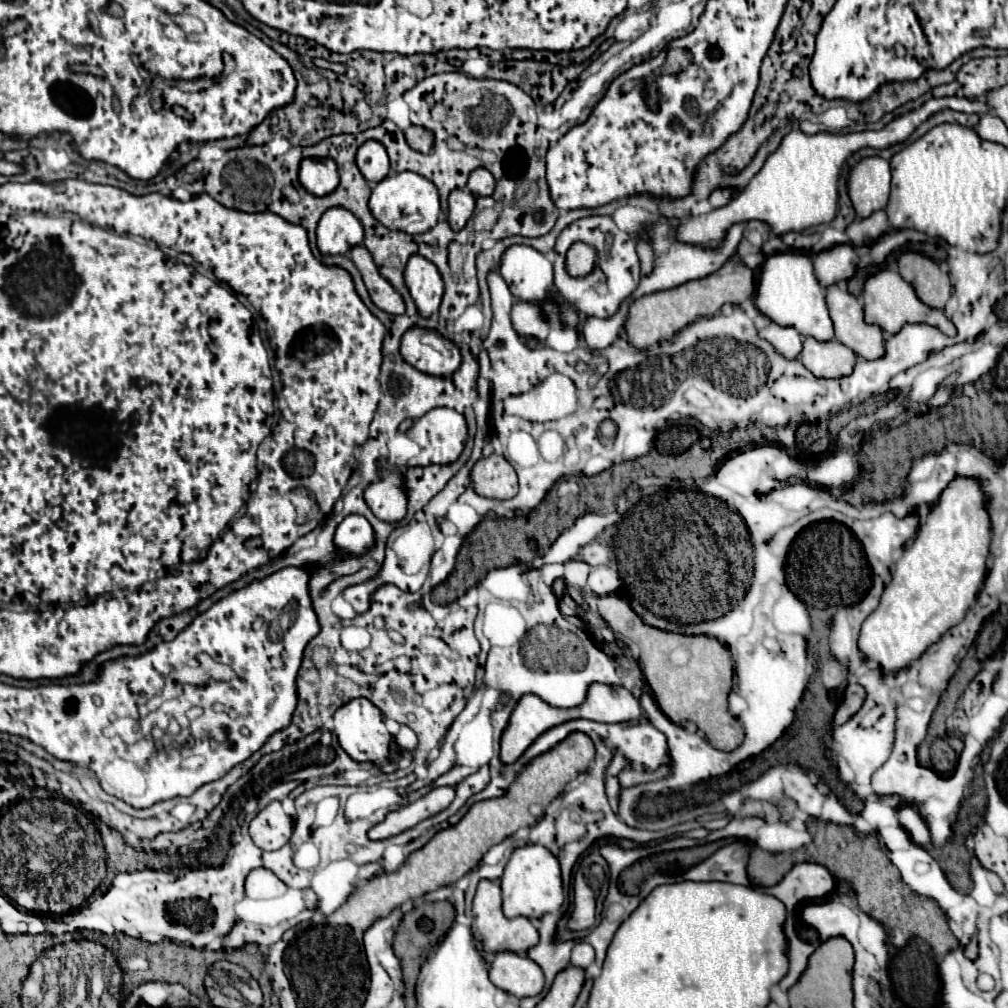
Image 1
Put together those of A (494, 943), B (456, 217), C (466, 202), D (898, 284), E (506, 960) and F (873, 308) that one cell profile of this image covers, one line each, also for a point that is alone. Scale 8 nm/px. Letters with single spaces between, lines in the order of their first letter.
A
B C
D F
E

